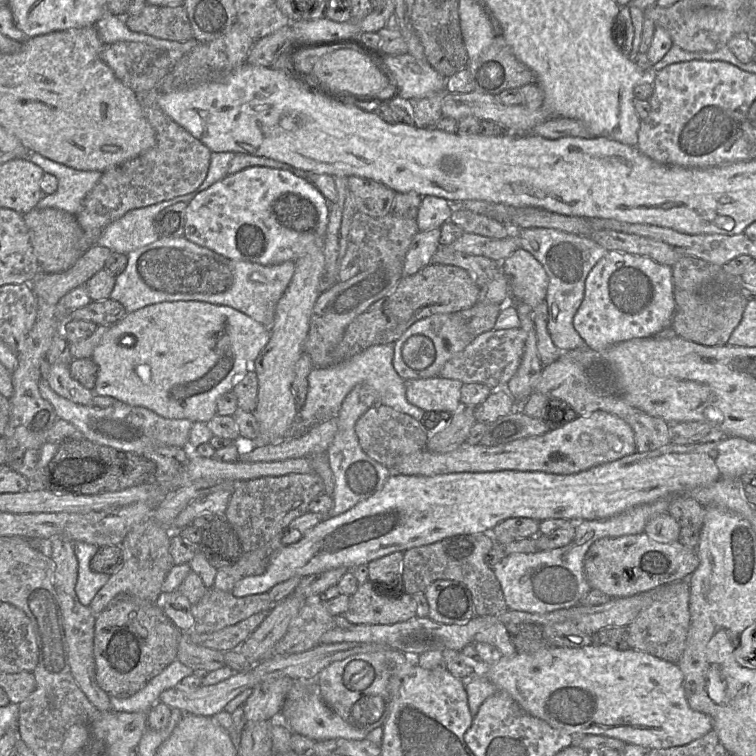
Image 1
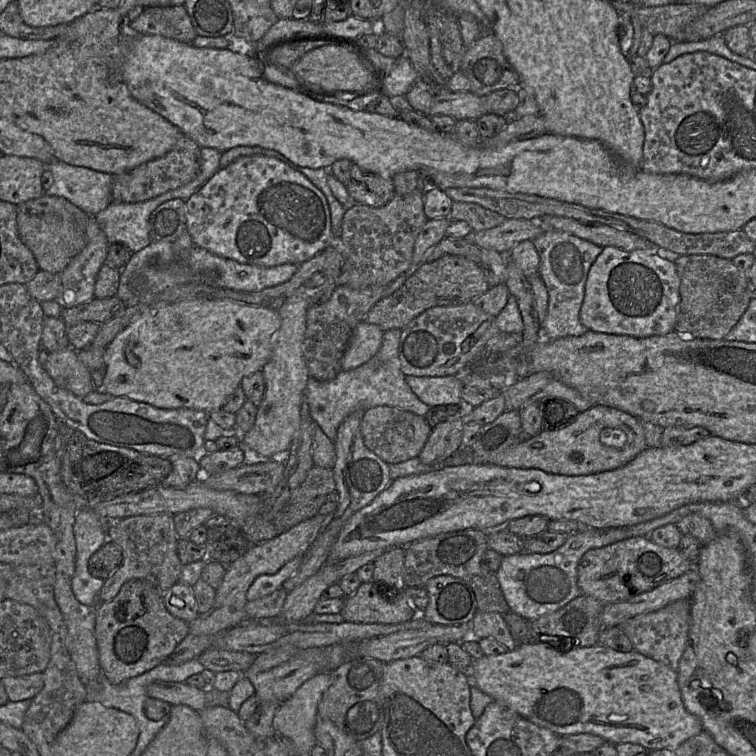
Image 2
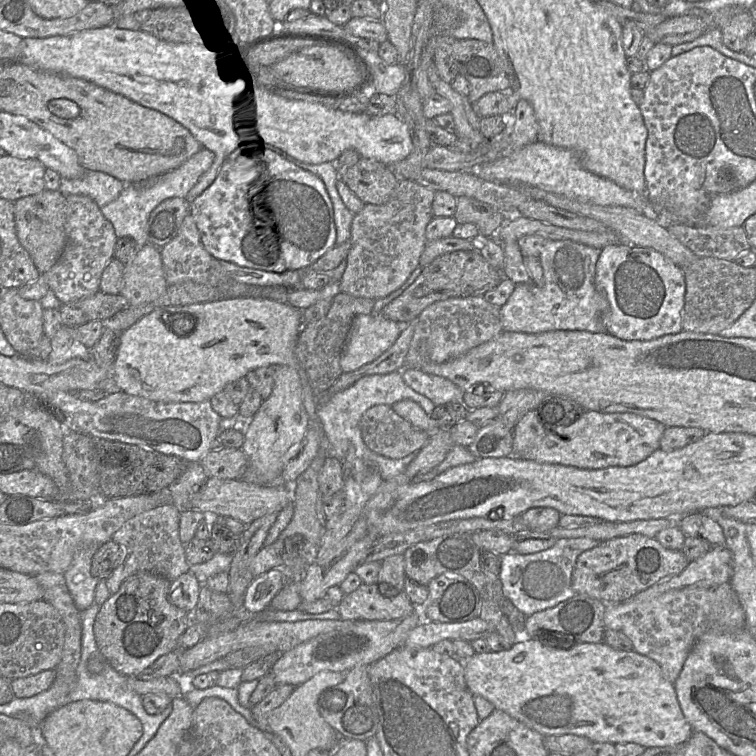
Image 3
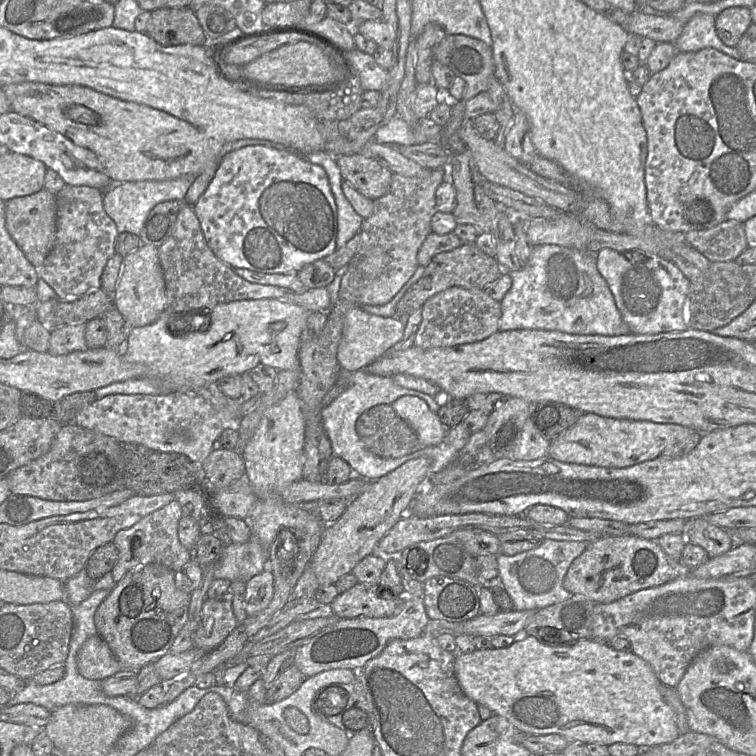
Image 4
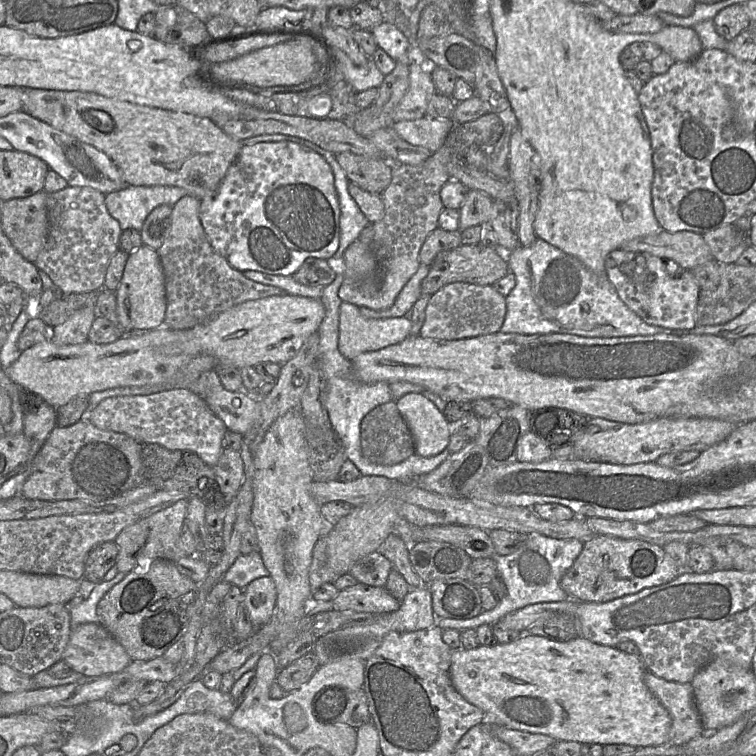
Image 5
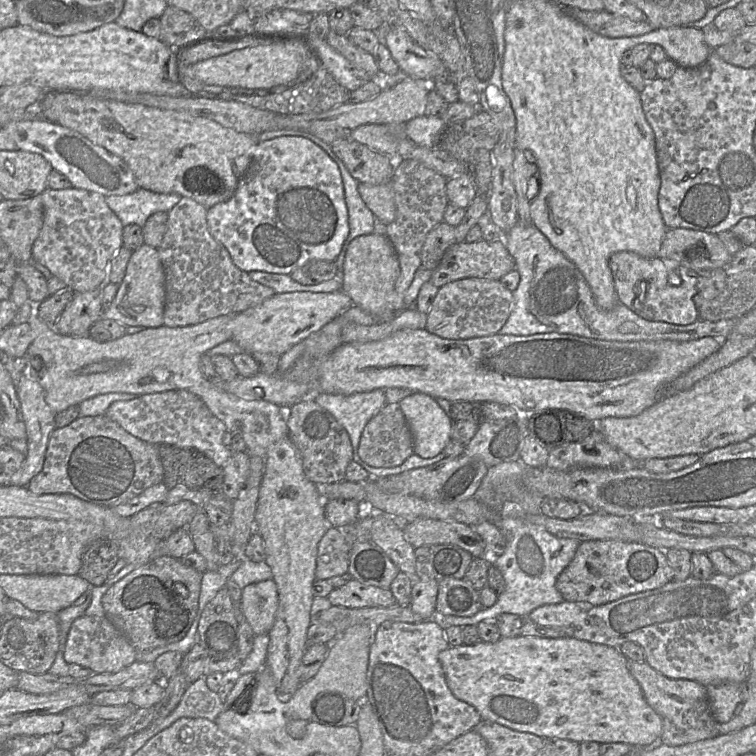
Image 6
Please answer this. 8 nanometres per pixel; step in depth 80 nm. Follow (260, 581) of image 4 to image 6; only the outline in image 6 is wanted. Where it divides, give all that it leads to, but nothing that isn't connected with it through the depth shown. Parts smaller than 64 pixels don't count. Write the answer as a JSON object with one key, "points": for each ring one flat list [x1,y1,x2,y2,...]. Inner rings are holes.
{"points":[[273,579,246,586,242,591,241,610,255,635,269,634,279,604]]}

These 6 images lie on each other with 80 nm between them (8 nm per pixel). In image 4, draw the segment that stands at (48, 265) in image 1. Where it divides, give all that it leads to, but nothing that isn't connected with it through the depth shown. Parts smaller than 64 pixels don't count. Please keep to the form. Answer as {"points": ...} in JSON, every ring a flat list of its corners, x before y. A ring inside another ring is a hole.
{"points":[[45,188,6,202,6,229,35,268,43,264,56,244,56,210,56,194]]}

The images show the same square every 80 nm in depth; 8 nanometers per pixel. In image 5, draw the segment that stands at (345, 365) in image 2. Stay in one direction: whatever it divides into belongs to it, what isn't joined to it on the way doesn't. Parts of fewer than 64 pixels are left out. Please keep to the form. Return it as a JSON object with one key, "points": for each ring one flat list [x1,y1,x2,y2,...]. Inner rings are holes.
{"points":[[344,301,339,310,339,350,351,362,361,353,400,343,410,335,412,324,406,316,366,318,358,306]]}

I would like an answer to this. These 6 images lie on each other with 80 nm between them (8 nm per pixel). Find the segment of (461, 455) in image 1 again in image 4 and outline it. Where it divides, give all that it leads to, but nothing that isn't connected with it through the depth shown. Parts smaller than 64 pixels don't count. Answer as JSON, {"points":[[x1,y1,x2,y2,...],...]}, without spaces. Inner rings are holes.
{"points":[[584,413,574,426,550,442,548,457,564,463,625,468,659,457,671,443,683,440,697,430,672,423,628,420]]}

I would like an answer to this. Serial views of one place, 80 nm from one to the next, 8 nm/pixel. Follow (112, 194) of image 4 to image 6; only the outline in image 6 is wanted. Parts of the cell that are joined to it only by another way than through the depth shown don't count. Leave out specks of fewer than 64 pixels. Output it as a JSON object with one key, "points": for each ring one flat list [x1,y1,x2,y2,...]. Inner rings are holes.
{"points":[[139,187,130,194,106,196,105,201,124,227,129,224,143,227,152,214,169,212,182,197,177,193,157,193]]}

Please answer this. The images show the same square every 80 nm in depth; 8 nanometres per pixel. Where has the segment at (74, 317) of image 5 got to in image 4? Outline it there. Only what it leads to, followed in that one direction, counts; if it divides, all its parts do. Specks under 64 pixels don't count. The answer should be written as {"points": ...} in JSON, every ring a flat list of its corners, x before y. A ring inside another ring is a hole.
{"points":[[86,323,53,327,48,352,57,356,87,350,85,327]]}

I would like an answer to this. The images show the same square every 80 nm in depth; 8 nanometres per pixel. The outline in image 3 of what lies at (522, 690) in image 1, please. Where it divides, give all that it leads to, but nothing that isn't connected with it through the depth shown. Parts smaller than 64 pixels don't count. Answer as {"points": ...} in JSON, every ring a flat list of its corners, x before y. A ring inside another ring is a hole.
{"points":[[519,638,510,649,485,653,474,653,473,656,463,661,464,678,468,690,473,695,482,696,491,702,495,709,502,710,514,719,539,732,541,735,565,735,572,734,590,739,593,743,606,742,612,744,637,743,643,747,672,747,683,745,693,734,693,729,685,719,681,710,675,687,663,674,660,665,653,659,637,653,634,650,616,650,604,642,599,643,576,643,569,649,558,649,544,645,540,641,531,638]]}

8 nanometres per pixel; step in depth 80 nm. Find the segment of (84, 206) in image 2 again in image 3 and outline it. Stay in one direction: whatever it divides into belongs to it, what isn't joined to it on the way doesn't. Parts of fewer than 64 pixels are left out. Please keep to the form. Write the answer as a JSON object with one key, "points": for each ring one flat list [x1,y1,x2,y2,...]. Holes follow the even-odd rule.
{"points":[[88,170,77,179,61,179,60,191,63,195,84,195,93,199,101,208,114,201,125,183,101,171]]}

